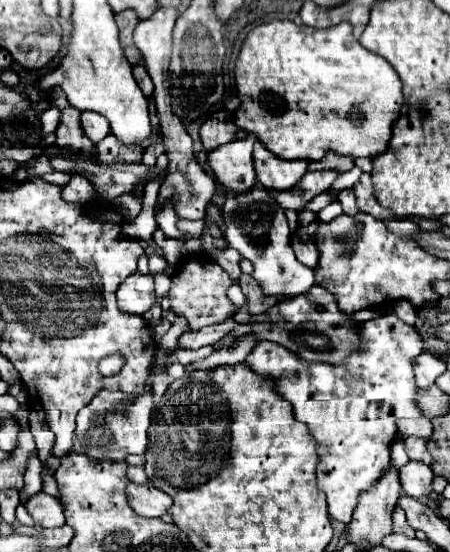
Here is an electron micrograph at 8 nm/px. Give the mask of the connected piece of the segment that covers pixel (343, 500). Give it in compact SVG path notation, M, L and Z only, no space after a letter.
M383 314L379 318L367 320L357 324L359 338L363 338L363 344L359 346L359 352L353 352L347 362L333 366L325 362L309 362L299 358L295 352L291 352L285 346L279 346L275 342L257 342L257 346L251 350L251 354L245 358L245 364L267 378L273 378L277 392L291 402L293 416L299 422L305 422L311 436L317 442L317 488L325 492L329 514L349 524L357 496L361 490L369 490L375 486L375 482L381 478L385 468L389 466L389 448L395 440L397 418L419 418L421 412L415 404L417 396L417 384L413 376L413 358L423 352L423 340L419 332L413 326L407 326L401 322L395 314Z

